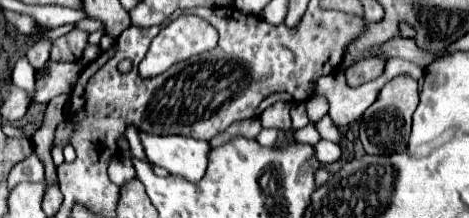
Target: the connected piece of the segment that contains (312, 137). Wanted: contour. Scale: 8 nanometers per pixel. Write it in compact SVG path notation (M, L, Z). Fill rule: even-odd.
M308 123L303 129L294 133L294 141L314 146L321 140L319 132L315 129L314 123Z

